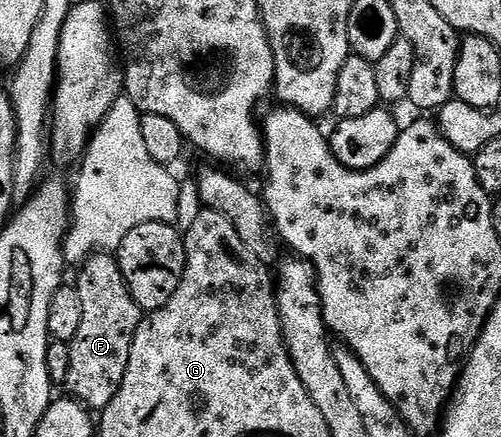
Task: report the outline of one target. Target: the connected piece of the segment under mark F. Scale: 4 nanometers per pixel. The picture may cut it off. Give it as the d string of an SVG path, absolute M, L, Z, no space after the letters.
M95 252L77 267L76 285L80 292L80 304L84 311L84 320L80 320L80 329L69 343L71 356L68 376L64 383L65 391L77 399L82 405L92 410L103 410L115 398L123 383L128 368L128 356L132 352L132 340L142 323L144 311L132 300L132 292L128 292L128 284L124 284L124 276L118 267L117 257L110 252Z

